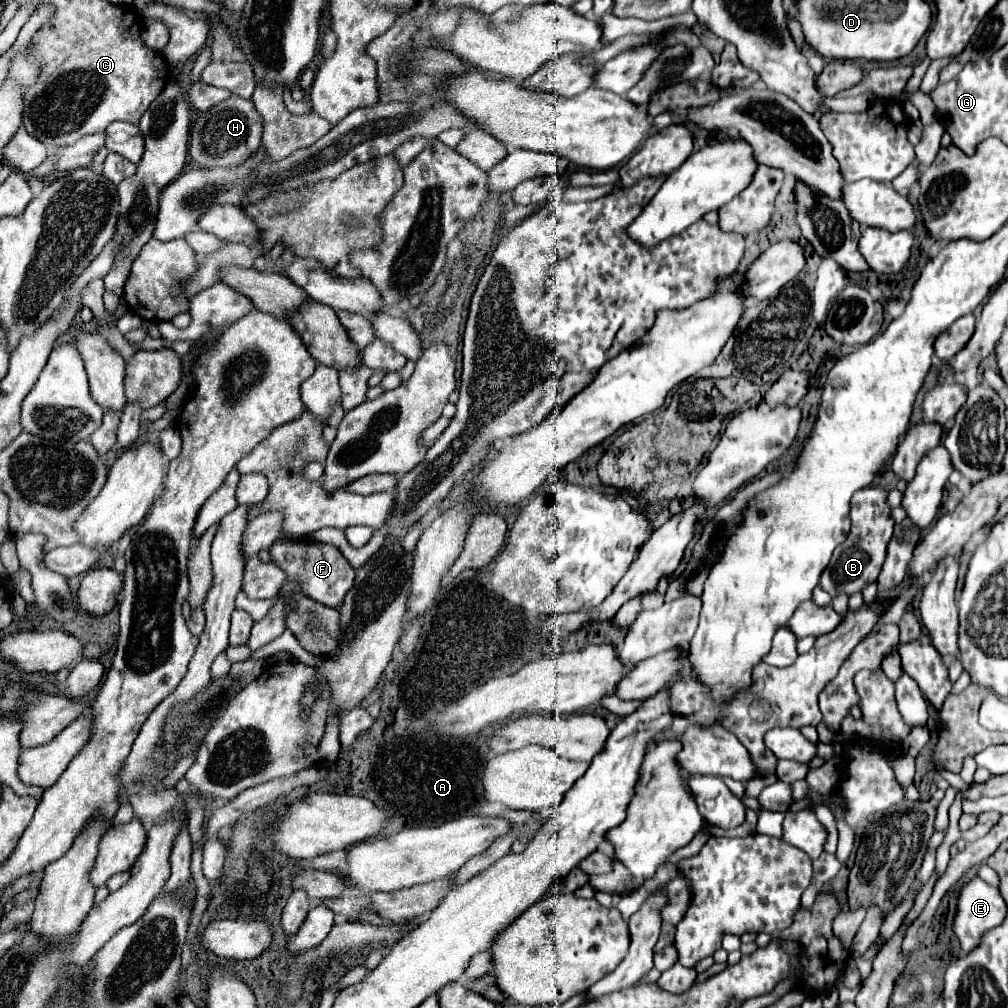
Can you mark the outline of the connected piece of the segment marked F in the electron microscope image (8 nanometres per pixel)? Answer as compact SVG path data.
M278 539L270 547L272 561L280 565L290 581L300 581L302 591L312 597L314 601L338 609L346 597L346 593L354 585L354 569L352 565L342 557L342 553L334 545L324 545L324 543L308 543L308 541L284 541Z

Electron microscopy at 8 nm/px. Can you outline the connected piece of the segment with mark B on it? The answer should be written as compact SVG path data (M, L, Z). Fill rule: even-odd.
M866 487L854 493L850 519L852 519L852 529L846 541L836 549L836 553L830 559L830 565L824 569L820 577L820 587L828 591L832 597L836 597L838 593L850 595L862 591L868 583L876 581L886 557L886 545L894 529L894 519L888 505L888 491L882 487Z

